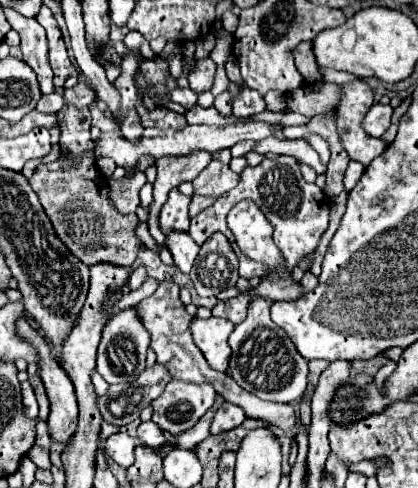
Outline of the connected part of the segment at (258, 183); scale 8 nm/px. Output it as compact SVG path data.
M277 156L277 158L265 158L261 164L257 166L247 166L239 176L239 184L237 188L233 188L231 192L227 192L225 196L217 198L209 208L205 208L203 212L199 212L195 218L191 218L191 228L189 234L191 238L201 246L213 232L223 232L229 242L233 244L235 254L239 256L239 274L243 278L253 278L253 276L263 276L261 274L261 266L243 256L241 250L237 248L233 232L229 232L227 226L227 214L229 210L241 202L241 200L253 200L261 212L267 216L267 220L275 226L275 244L279 246L279 250L285 256L285 262L289 268L293 268L301 256L313 252L321 240L321 234L327 230L329 226L329 200L327 194L317 186L317 184L307 184L301 176L301 162L293 156Z

